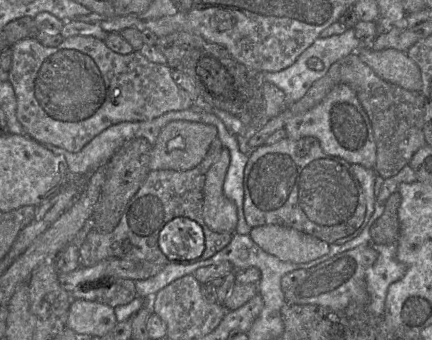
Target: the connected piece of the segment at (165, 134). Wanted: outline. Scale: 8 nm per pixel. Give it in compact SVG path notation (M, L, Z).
M174 120L160 131L151 153L149 170L186 171L196 167L217 137L213 125Z

